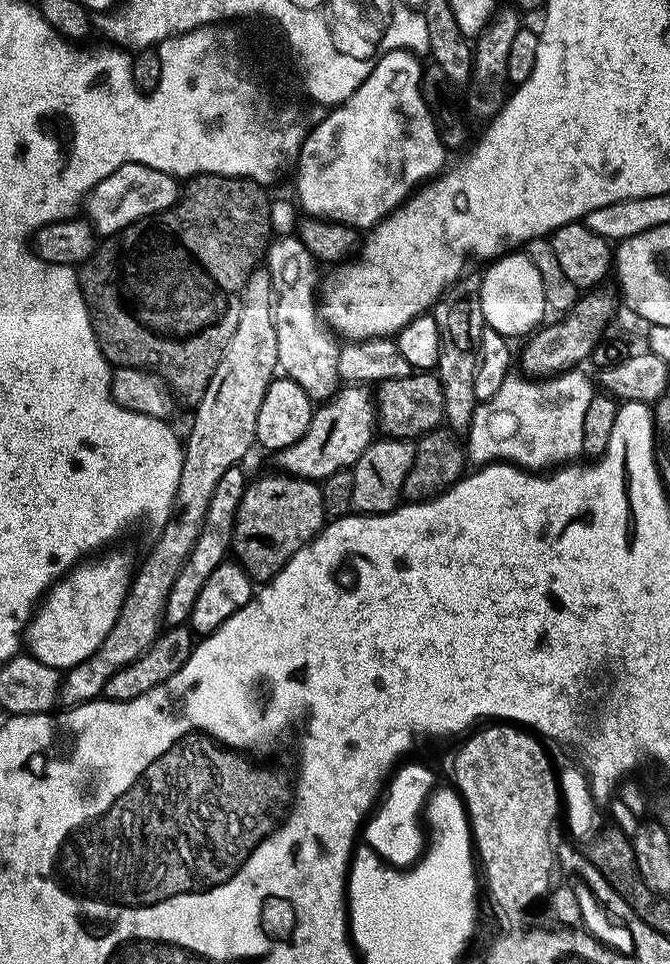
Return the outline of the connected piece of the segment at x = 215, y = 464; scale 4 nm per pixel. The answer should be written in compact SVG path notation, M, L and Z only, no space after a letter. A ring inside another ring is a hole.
M264 270L253 271L244 291L238 330L234 338L230 338L226 354L220 356L218 370L214 378L210 378L210 386L202 402L194 408L196 421L192 424L188 440L186 436L182 482L178 482L174 510L159 529L160 537L149 550L144 565L141 568L139 565L126 602L118 614L118 622L114 630L110 630L106 642L102 642L102 646L98 646L96 653L86 658L86 662L67 669L60 685L61 705L79 706L101 699L110 678L138 662L138 658L142 658L142 654L146 654L146 650L150 650L165 631L164 615L174 582L178 582L178 574L182 574L190 554L194 554L194 546L198 546L202 526L206 526L206 514L210 514L210 502L214 502L214 490L218 490L218 482L222 482L226 470L241 467L252 448L257 447L258 413L280 368L278 334L272 317L273 303L271 276Z

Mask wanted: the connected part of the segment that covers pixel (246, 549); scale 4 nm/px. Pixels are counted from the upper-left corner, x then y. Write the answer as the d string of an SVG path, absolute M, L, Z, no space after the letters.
M275 474L276 476L264 476L261 480L253 479L249 483L246 494L242 498L242 506L238 506L238 518L236 519L236 529L234 530L234 538L232 539L232 552L239 564L248 571L248 575L256 582L270 582L277 574L285 568L286 565L294 558L294 554L301 552L312 540L316 539L321 532L324 531L326 525L329 523L330 517L327 514L327 508L323 502L323 490L317 481L314 480L300 480L297 476L290 476L287 474Z

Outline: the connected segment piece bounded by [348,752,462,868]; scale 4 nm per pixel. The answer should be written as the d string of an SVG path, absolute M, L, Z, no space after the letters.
M400 753L400 756L397 756L396 760L393 761L385 779L381 780L380 786L384 790L382 798L378 800L376 808L370 808L370 818L360 828L360 832L354 832L356 836L352 836L352 844L349 844L348 855L352 856L354 860L358 860L362 856L362 852L370 852L380 862L380 866L382 864L392 864L394 868L400 868L406 862L414 860L418 852L428 852L428 856L430 856L430 852L432 852L432 826L430 826L426 816L430 816L432 802L438 794L462 791L458 783L460 777L456 775L454 770L458 767L457 759L456 754L444 754L444 758L434 758L434 756L418 756L416 758L416 754Z

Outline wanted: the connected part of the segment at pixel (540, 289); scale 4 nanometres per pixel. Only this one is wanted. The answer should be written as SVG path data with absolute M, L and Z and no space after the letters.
M515 252L501 257L487 268L489 268L488 272L486 274L483 273L481 279L480 293L482 294L483 317L486 318L488 327L509 340L522 337L522 339L525 339L533 335L545 323L543 320L550 310L546 302L546 290L542 283L542 274L539 273L538 268L522 252Z

